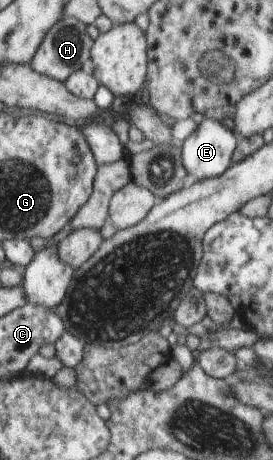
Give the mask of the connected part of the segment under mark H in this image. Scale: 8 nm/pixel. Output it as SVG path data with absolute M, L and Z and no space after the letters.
M63 17L59 20L47 32L41 46L34 54L34 58L29 62L32 69L39 74L63 82L75 71L87 69L91 60L90 52L94 45L93 38L87 33L87 26L84 22L73 17Z

